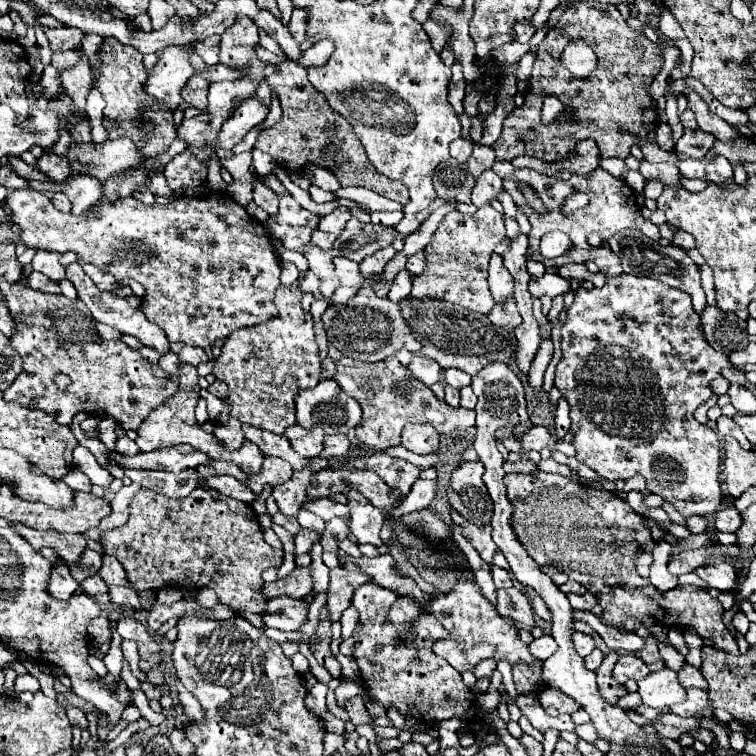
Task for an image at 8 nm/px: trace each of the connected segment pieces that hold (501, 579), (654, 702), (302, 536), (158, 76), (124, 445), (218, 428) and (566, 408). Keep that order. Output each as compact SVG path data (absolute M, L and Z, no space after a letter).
M492 567L492 577L494 577L494 583L498 589L502 587L512 587L514 581L510 579L510 573L506 569L500 569L500 567Z
M670 669L650 673L646 679L638 681L638 693L644 705L656 707L656 709L670 707L686 699L686 689L680 687L676 671L670 671Z
M302 529L296 533L296 555L304 553L304 551L310 551L312 545L318 541L320 533L318 531L312 531L312 529Z
M166 47L162 51L162 57L158 59L158 65L148 71L146 91L170 107L182 103L180 91L196 73L190 65L188 51L194 51L194 47Z
M120 437L118 439L118 443L116 443L116 451L118 453L122 453L122 455L136 455L140 449L138 449L138 445L136 445L135 441L132 441L130 437Z
M228 419L226 423L216 423L214 435L228 449L238 449L246 441L246 437L244 437L244 433L240 429L240 421L238 419Z
M564 398L558 402L558 408L555 415L555 431L560 439L564 439L565 434L570 428L570 406Z

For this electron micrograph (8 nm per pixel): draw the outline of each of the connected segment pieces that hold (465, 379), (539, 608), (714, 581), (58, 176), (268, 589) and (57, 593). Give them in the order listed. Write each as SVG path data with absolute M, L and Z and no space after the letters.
M446 369L444 371L444 383L452 385L456 389L462 389L462 387L470 385L470 375L460 371L460 369Z
M526 589L526 593L528 593L528 597L530 597L530 601L532 601L532 607L534 607L534 613L542 619L542 621L546 621L546 623L552 623L552 615L548 613L548 609L546 609L546 603L532 591L532 589Z
M728 563L702 565L696 569L696 575L716 591L730 591L734 587L734 581L736 581L736 571Z
M42 155L38 161L38 167L44 169L44 173L48 173L50 179L54 179L56 183L64 181L70 175L70 163L66 157L58 157L58 155Z
M296 567L290 577L274 581L274 583L266 583L264 585L264 597L266 599L274 599L274 597L300 599L300 595L306 595L310 591L310 587L312 587L310 569L308 567Z
M56 559L52 563L48 589L50 589L50 595L60 599L60 601L68 601L72 597L72 593L78 589L76 579L70 575L70 567L60 559Z

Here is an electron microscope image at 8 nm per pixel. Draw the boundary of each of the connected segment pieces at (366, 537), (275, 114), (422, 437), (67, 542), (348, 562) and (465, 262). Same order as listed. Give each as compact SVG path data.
M348 491L346 497L348 497L348 505L350 505L350 532L358 543L372 543L376 547L382 545L380 529L384 525L386 511L380 511L368 499L364 499L364 495L360 495L356 491Z
M274 95L274 97L272 97L272 103L270 103L270 113L268 113L268 117L266 117L266 119L260 123L260 127L258 127L258 129L262 131L262 129L268 129L268 127L272 127L272 125L274 125L274 123L276 123L280 117L282 117L282 109L280 109L278 97Z
M410 423L402 431L402 443L400 445L412 453L428 455L428 453L438 451L438 443L440 443L440 435L436 433L436 429L432 425Z
M18 525L16 531L32 545L32 549L40 551L44 547L50 547L56 551L56 555L60 559L64 559L70 565L80 563L80 555L86 549L86 541L82 535L66 535L66 533L56 533L56 531L38 533L38 531L28 529L24 525Z
M338 551L338 561L344 569L354 569L354 571L364 571L368 575L374 577L374 583L378 583L384 589L396 591L398 595L412 595L418 603L422 605L430 605L432 599L424 593L420 593L420 589L416 587L416 583L412 579L408 579L406 575L400 575L394 567L392 567L392 557L390 555L380 555L380 557L360 557L354 559L350 555L346 555L344 551Z
M490 205L480 207L474 214L463 214L459 211L446 214L432 237L430 247L426 247L424 251L426 255L424 277L432 279L432 297L434 299L448 297L450 303L488 315L494 307L494 299L486 283L486 269L494 247L504 239L506 239L506 229L502 213L498 213Z

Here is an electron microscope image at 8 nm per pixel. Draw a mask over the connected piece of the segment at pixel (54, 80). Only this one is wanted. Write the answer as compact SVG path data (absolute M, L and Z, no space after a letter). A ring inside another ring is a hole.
M46 65L44 67L44 73L40 77L40 85L43 87L44 99L41 103L44 103L46 98L56 95L58 89L60 89L60 79L58 79L58 71L52 67L52 65Z

